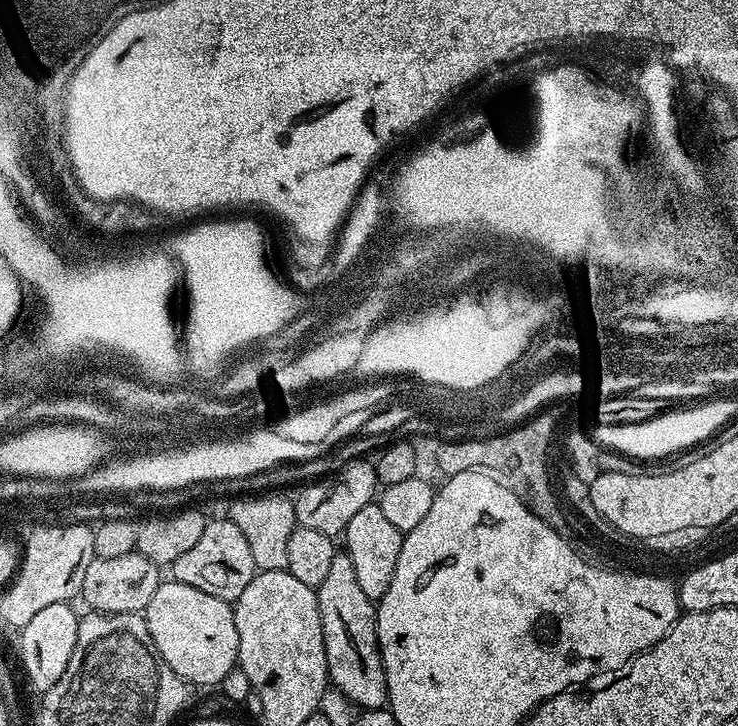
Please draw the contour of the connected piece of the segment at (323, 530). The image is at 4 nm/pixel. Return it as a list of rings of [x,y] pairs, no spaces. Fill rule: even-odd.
[[[371,459],[355,460],[333,476],[311,481],[295,493],[292,505],[296,511],[296,523],[301,528],[318,530],[318,534],[336,538],[343,533],[344,527],[362,510],[362,506],[373,503],[378,496],[376,466]],[[300,492],[300,493],[299,493]]]

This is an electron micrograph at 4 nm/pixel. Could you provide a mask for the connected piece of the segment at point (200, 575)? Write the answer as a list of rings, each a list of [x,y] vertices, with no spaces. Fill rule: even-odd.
[[[227,518],[221,520],[209,519],[202,530],[202,538],[182,554],[170,566],[171,579],[177,584],[194,586],[194,590],[202,590],[202,594],[210,594],[219,600],[234,602],[250,586],[253,576],[258,569],[254,562],[254,554],[250,554],[250,546],[242,530],[234,526]]]

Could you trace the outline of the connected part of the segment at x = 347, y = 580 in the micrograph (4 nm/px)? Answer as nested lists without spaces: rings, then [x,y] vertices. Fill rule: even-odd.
[[[337,551],[333,564],[330,566],[329,573],[325,580],[320,583],[319,588],[315,589],[318,610],[322,618],[322,634],[324,635],[324,645],[326,646],[326,662],[328,663],[328,679],[333,689],[337,688],[346,699],[352,704],[357,704],[357,709],[371,710],[373,708],[383,708],[388,702],[388,687],[386,686],[386,670],[380,657],[380,647],[378,646],[378,630],[376,629],[376,604],[370,598],[366,598],[366,593],[362,590],[362,585],[358,583],[358,578],[354,574],[354,562],[350,562],[347,551]]]

